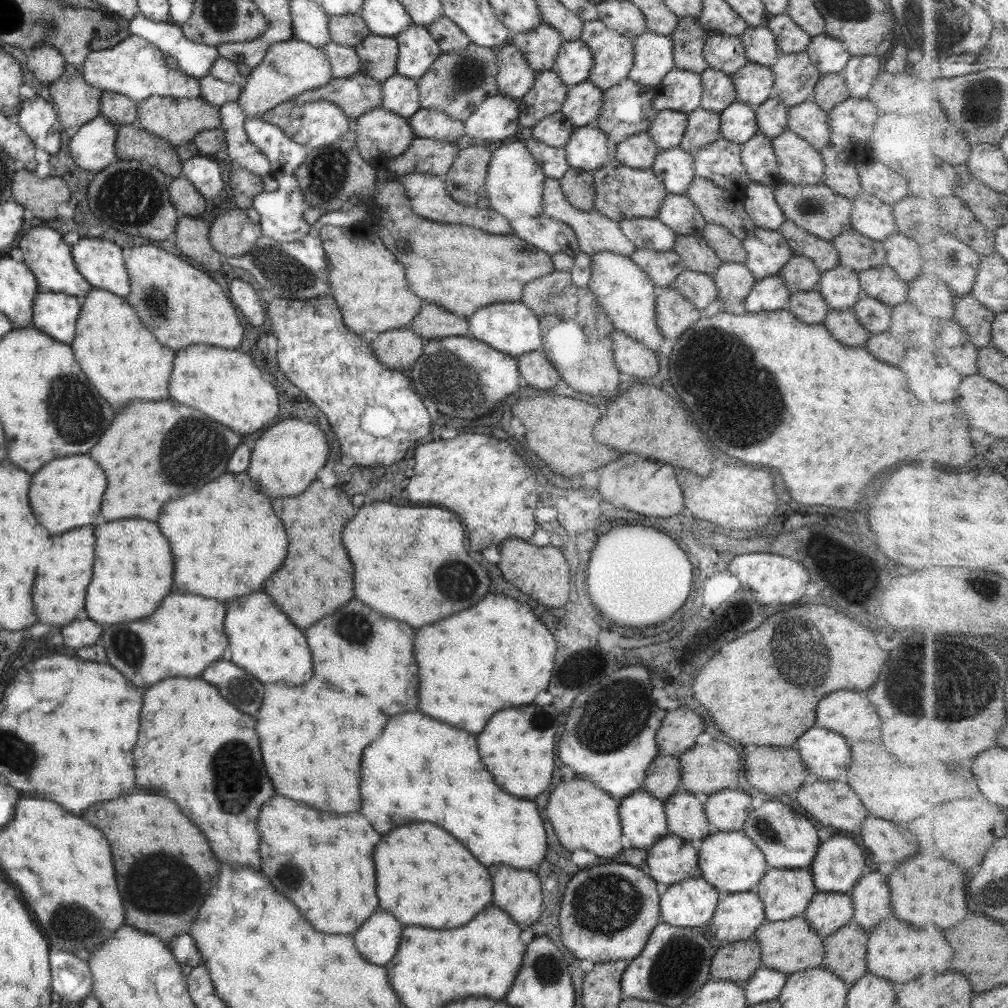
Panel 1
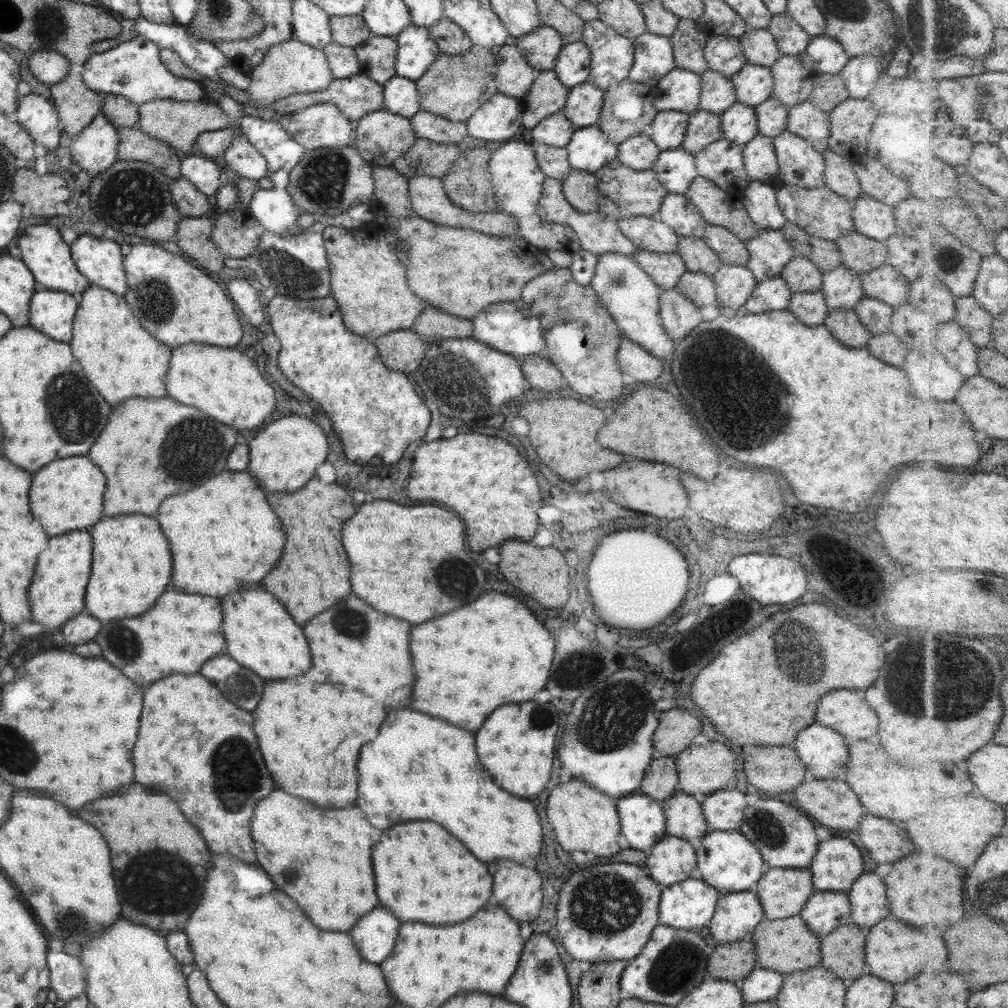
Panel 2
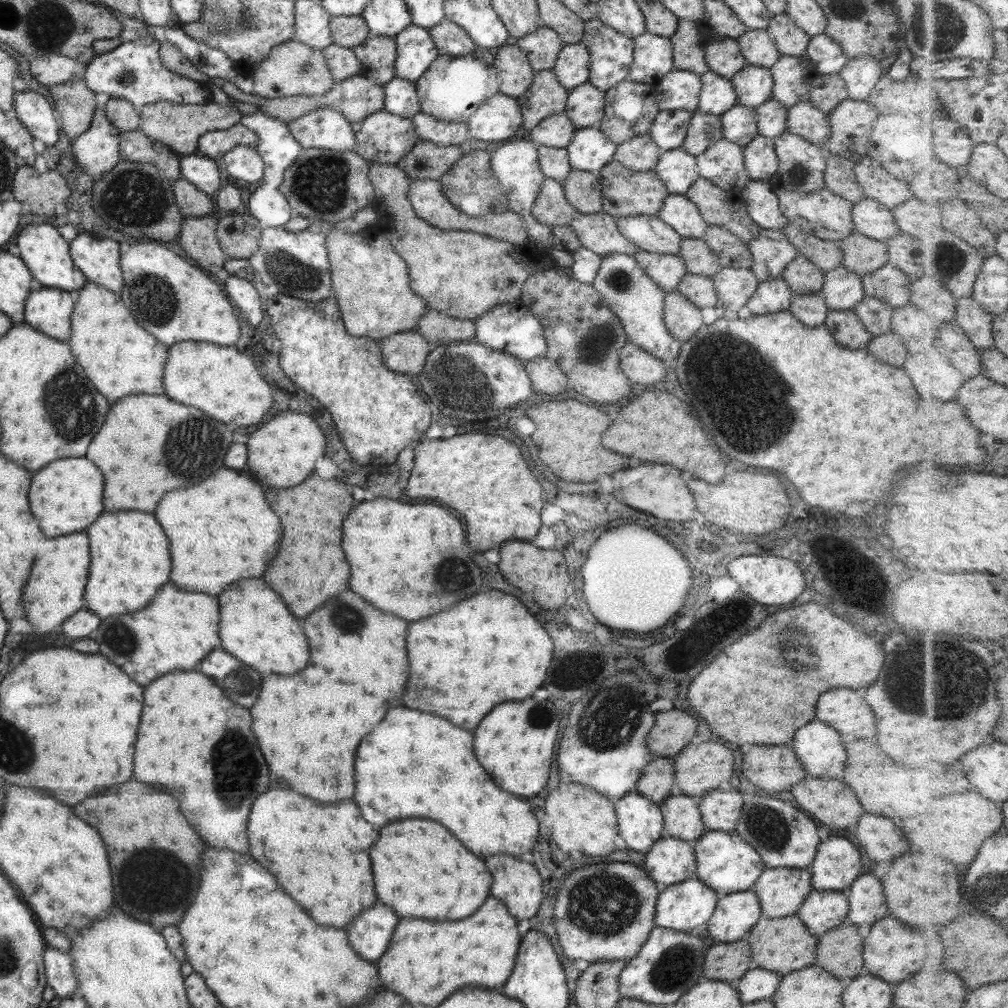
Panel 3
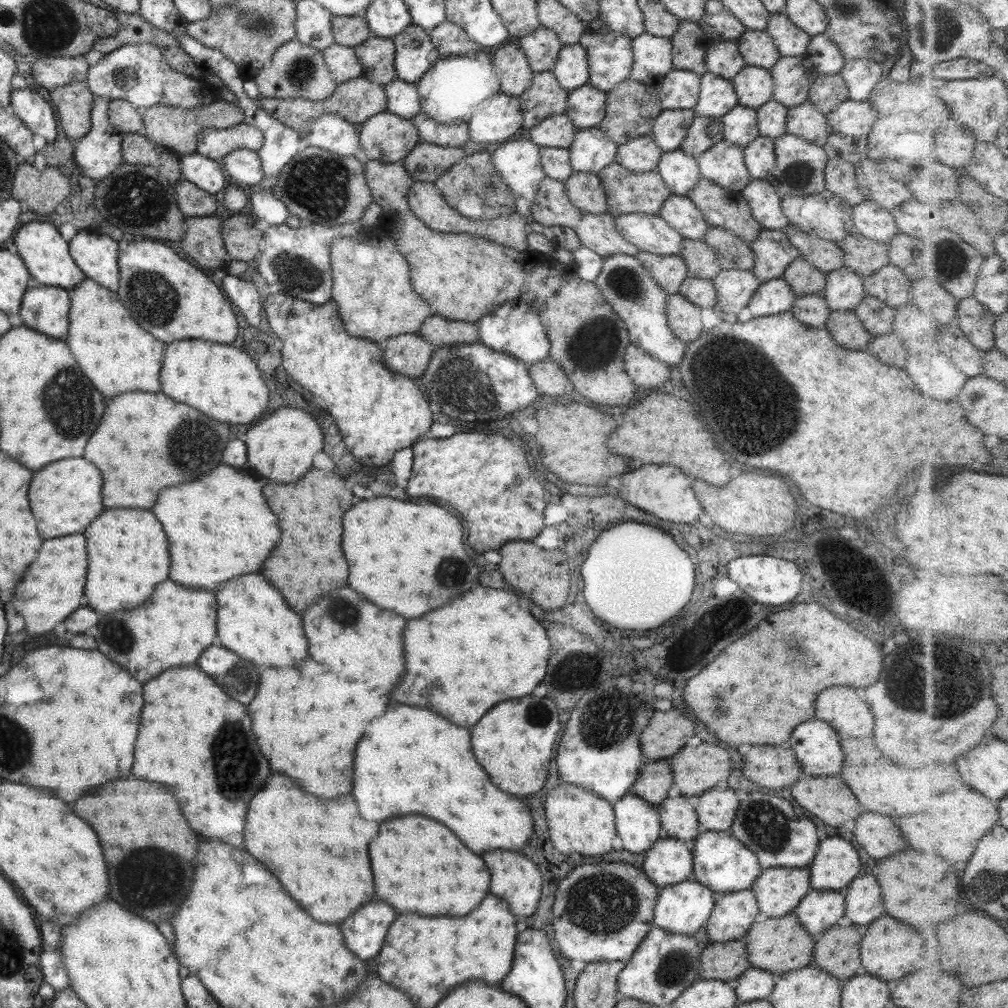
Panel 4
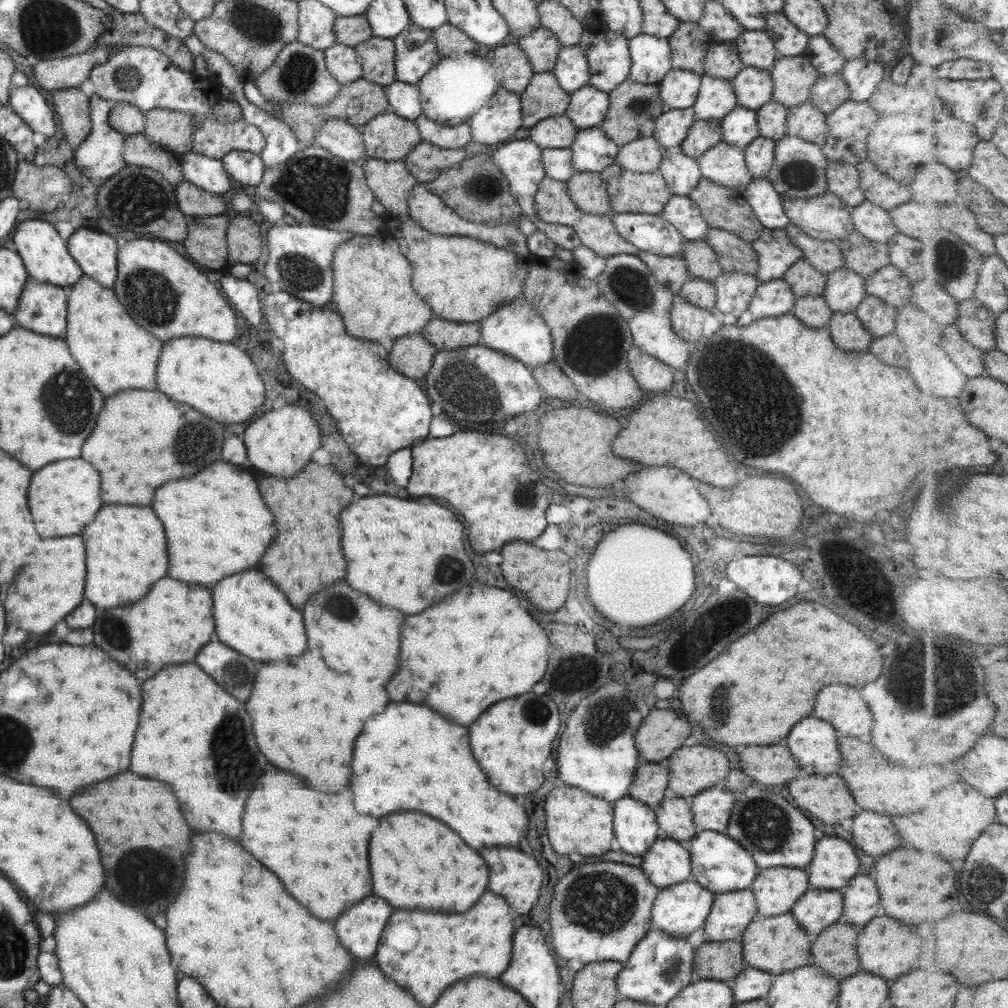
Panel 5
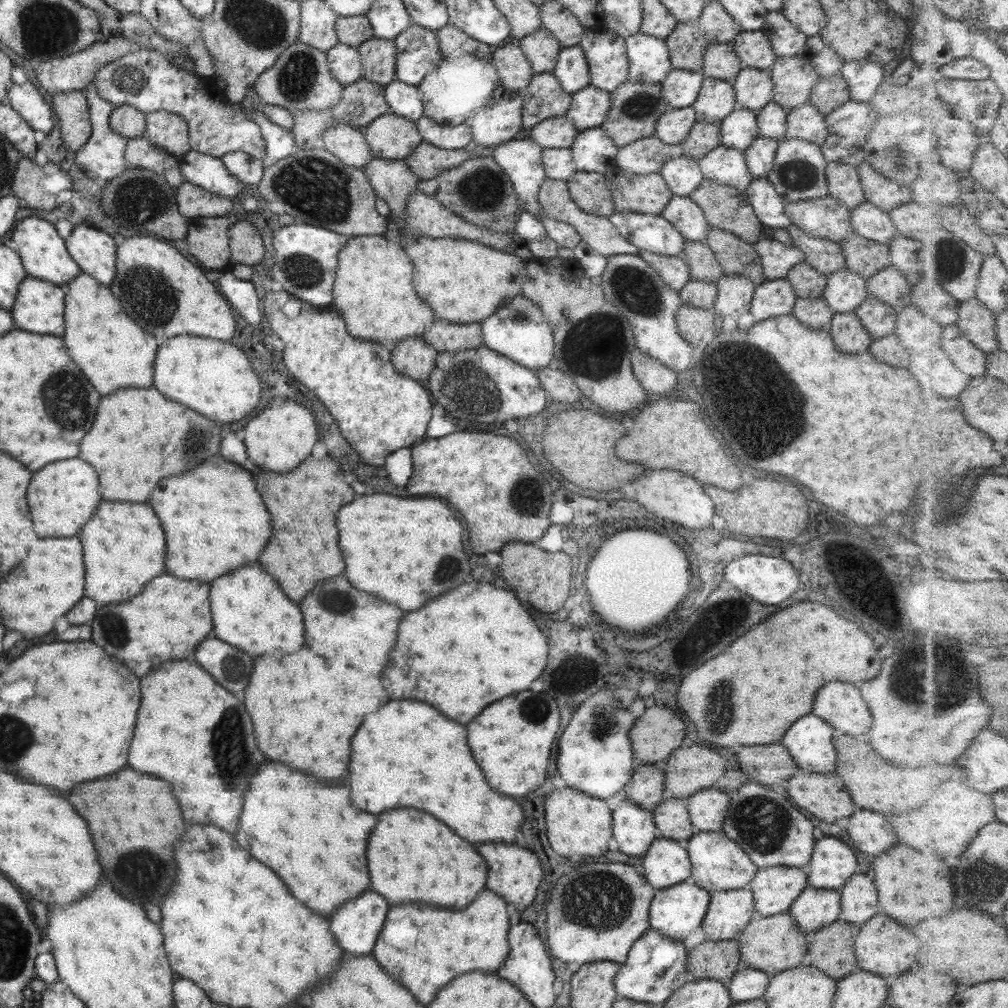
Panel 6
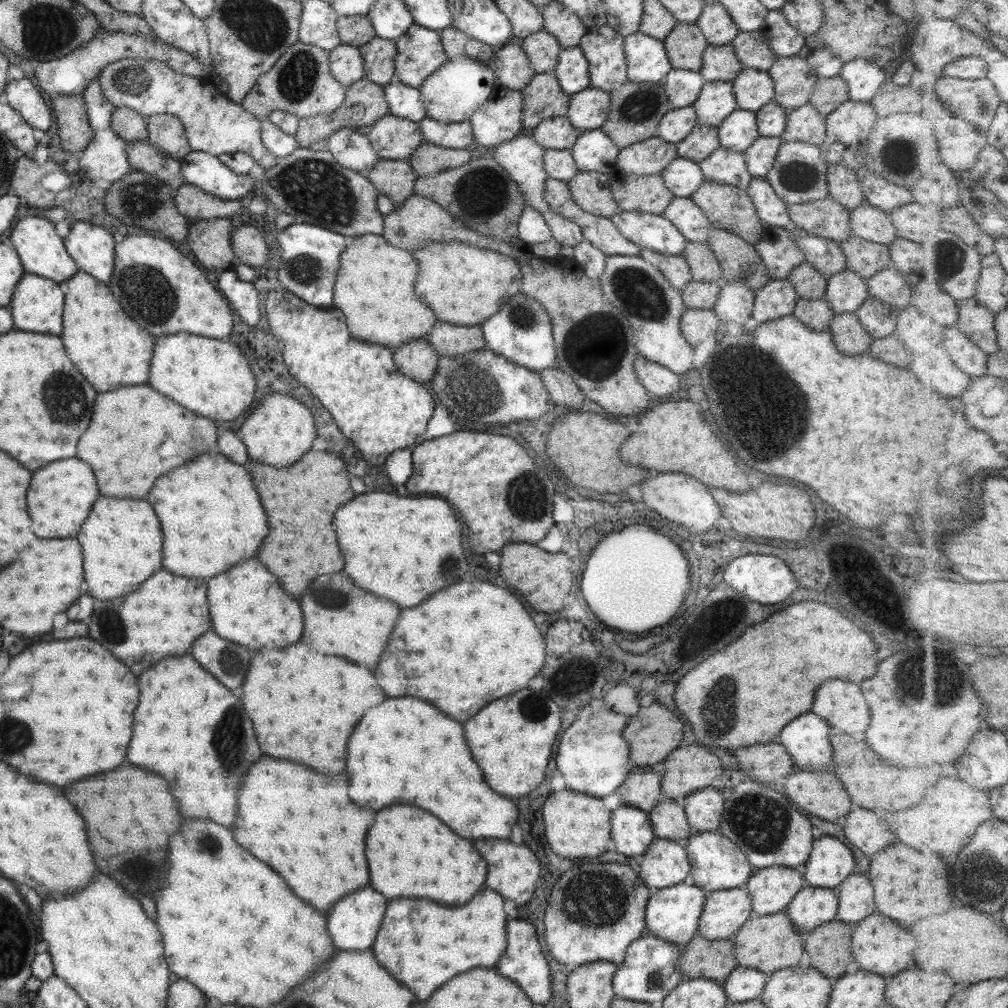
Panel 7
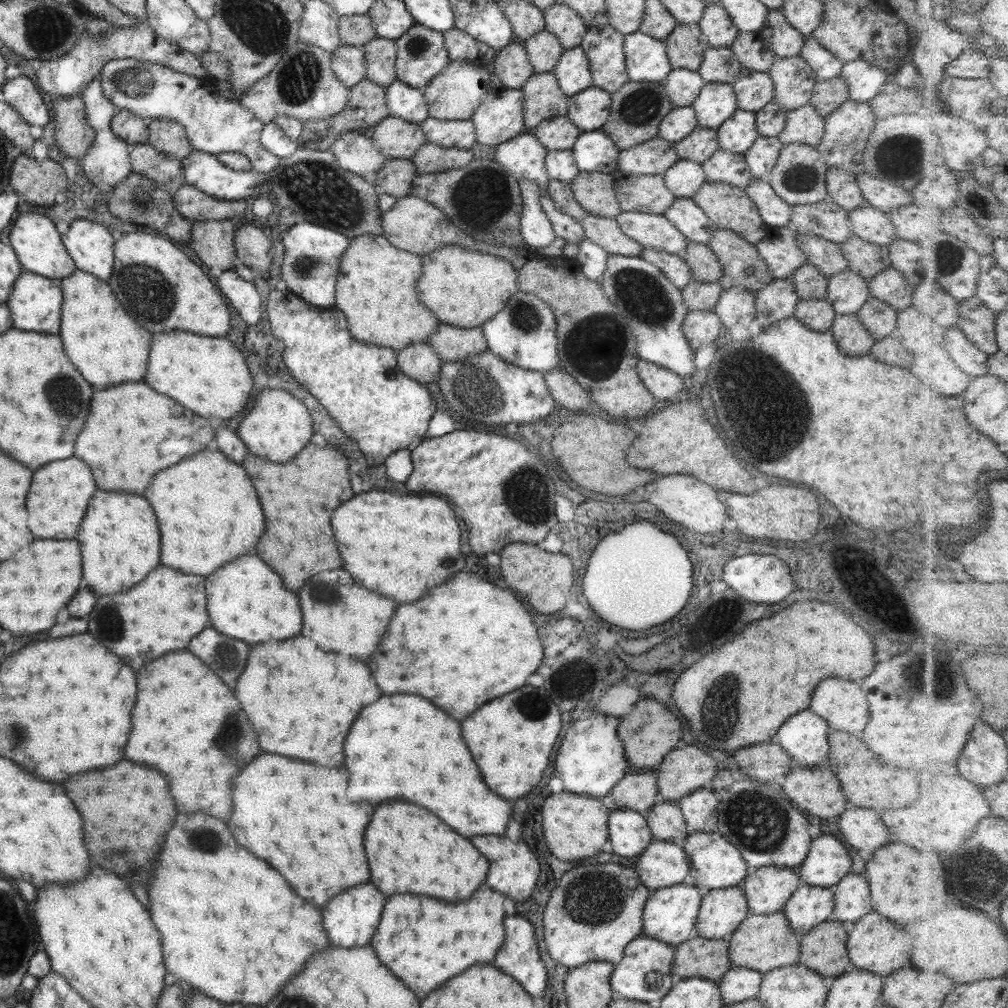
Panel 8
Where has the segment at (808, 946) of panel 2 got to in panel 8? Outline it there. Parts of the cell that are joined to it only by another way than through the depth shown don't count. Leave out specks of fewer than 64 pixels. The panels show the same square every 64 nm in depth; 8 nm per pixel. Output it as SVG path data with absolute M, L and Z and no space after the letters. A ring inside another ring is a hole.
M782 912L746 916L727 938L728 959L731 966L757 972L767 972L775 967L795 964L798 957L798 937L788 927Z

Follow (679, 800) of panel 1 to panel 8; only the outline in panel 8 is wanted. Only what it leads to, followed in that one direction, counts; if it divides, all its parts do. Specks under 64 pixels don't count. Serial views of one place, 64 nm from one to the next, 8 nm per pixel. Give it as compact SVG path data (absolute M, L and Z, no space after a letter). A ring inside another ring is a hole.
M670 802L653 805L645 816L647 828L654 840L663 840L681 846L687 836L680 808Z

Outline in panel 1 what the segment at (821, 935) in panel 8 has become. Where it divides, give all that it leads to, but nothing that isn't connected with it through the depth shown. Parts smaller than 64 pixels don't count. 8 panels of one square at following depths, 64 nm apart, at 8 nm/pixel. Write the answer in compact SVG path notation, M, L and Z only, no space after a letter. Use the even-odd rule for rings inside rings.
M854 922L840 926L837 932L823 938L824 959L822 967L841 980L855 982L865 973L865 942L867 931Z

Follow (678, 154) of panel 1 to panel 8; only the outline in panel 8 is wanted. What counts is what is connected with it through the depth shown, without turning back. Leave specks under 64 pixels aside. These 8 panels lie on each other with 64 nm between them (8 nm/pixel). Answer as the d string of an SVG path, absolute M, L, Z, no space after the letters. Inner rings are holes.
M678 159L661 174L667 190L677 198L690 199L706 181L702 166L695 161Z

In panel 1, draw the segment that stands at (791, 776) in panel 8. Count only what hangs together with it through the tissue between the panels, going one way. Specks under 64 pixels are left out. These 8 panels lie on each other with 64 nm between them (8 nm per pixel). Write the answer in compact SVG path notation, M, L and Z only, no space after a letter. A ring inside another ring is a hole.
M843 782L803 784L797 792L797 802L815 820L839 830L859 830L867 816L867 810Z

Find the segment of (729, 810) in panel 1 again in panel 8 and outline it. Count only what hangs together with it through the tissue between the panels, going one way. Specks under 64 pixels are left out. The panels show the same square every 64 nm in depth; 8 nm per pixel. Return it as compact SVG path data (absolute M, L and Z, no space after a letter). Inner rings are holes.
M695 789L681 798L677 806L685 821L687 835L715 830L717 799L712 789Z

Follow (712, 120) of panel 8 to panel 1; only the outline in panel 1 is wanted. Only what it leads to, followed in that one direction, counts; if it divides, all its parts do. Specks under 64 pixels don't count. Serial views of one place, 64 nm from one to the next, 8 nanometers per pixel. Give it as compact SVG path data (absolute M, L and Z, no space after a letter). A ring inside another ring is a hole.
M708 68L700 73L700 83L702 86L701 109L720 114L726 106L736 101L730 75Z

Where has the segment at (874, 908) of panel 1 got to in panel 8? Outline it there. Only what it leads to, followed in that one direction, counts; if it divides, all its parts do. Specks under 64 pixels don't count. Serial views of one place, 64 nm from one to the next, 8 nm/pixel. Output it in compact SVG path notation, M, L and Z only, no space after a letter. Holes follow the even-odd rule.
M849 872L832 888L833 910L830 919L853 924L871 910L869 888L863 878Z

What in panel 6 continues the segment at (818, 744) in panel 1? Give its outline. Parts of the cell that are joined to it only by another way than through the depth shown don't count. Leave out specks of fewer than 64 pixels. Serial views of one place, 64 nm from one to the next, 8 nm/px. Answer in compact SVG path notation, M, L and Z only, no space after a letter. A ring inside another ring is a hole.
M807 714L795 720L783 734L781 742L803 772L833 770L836 756L831 744L831 726L821 718Z

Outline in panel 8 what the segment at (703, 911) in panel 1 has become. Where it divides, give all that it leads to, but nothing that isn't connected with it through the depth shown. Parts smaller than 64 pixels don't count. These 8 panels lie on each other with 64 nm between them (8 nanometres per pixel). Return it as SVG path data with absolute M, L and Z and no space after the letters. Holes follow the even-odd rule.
M681 883L650 891L642 910L641 936L653 938L671 946L691 938L694 935L694 924L703 894L702 889Z

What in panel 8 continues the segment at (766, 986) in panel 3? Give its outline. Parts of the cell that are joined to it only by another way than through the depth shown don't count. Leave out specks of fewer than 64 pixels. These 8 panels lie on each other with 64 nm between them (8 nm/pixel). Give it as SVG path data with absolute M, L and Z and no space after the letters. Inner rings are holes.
M731 966L717 982L723 1005L753 998L757 994L762 973L746 968Z

